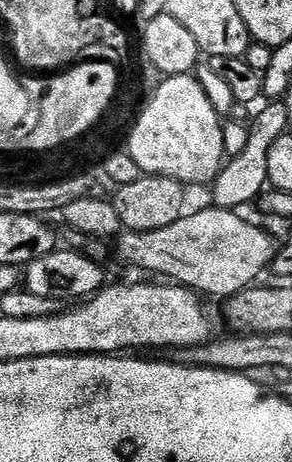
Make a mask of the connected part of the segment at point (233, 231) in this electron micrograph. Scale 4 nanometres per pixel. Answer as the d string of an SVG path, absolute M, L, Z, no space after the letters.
M207 205L204 211L184 214L165 229L124 230L117 239L119 255L124 264L141 267L150 274L152 271L155 277L170 277L178 286L190 287L200 296L230 297L252 286L258 280L255 278L268 270L273 255L270 237L239 215L231 209Z

